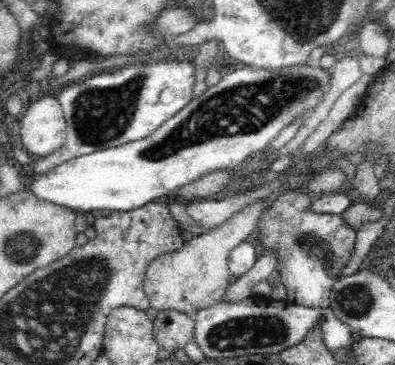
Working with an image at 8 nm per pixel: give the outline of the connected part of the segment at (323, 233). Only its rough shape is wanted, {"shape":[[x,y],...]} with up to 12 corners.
{"shape":[[286,192],[259,212],[287,301],[325,311],[356,231]]}

